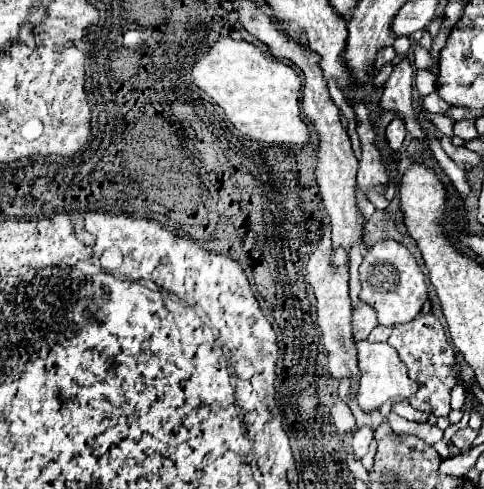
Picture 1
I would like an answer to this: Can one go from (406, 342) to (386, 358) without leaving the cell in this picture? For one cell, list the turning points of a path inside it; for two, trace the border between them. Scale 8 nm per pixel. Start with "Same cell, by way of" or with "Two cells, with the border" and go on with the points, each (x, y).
Two cells, with the border (387, 342), (395, 348), (396, 353), (399, 353), (399, 358), (404, 362), (404, 365), (407, 365), (409, 378), (412, 381), (417, 381), (418, 384)

